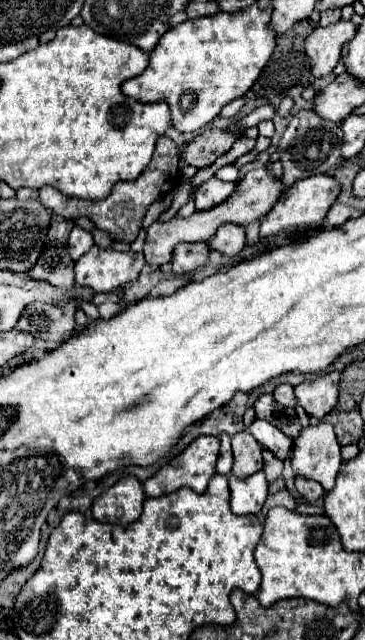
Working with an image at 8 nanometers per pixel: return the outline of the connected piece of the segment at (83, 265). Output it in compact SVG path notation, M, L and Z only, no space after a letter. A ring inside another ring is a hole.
M93 246L75 262L75 282L93 288L93 292L111 292L137 280L143 266L145 260L139 258L139 252L135 252L133 258L129 252L117 252L111 248L101 250L99 246Z

